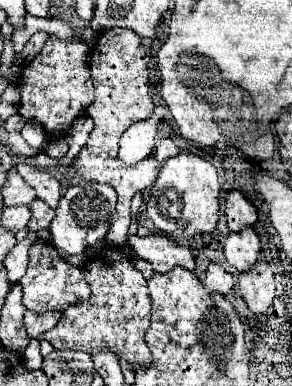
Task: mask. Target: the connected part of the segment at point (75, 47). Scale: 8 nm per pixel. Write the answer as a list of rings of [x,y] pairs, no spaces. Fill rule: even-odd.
[[[49,37],[41,53],[23,69],[17,87],[21,91],[19,115],[37,119],[51,139],[63,139],[69,135],[75,117],[85,111],[93,101],[93,81],[89,79],[89,47],[83,41],[63,41]]]

